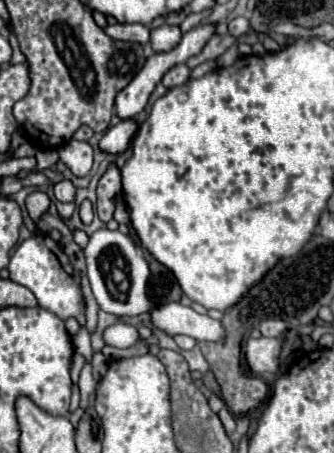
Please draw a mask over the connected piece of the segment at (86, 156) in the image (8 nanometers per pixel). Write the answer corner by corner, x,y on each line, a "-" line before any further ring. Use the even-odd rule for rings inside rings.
68,141
66,145
58,147
58,155
60,155
60,161
72,171
72,175
76,177
86,177
92,169
92,147
84,141

